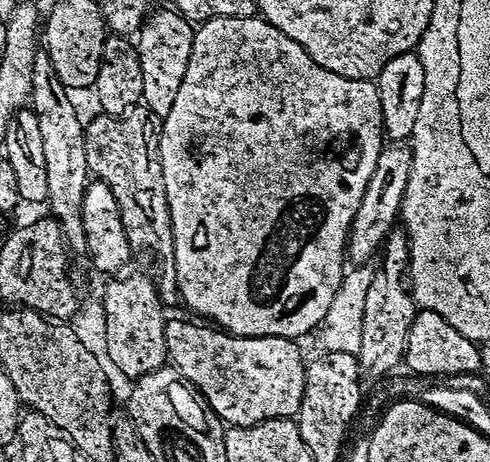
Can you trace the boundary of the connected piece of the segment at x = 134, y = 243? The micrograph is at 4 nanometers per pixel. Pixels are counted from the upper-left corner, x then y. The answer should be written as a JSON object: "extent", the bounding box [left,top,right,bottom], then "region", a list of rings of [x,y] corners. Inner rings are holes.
{"extent":[84,106,178,306],"region":[[[137,106],[119,118],[96,114],[92,121],[89,119],[85,123],[84,145],[89,173],[106,186],[110,186],[115,200],[118,201],[122,226],[126,230],[126,238],[133,253],[145,252],[160,263],[160,299],[165,305],[172,306],[172,303],[177,303],[178,293],[176,271],[172,265],[172,223],[160,161],[161,123],[161,117],[155,116],[143,106]]]}

